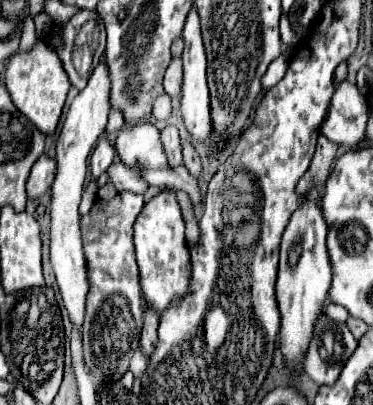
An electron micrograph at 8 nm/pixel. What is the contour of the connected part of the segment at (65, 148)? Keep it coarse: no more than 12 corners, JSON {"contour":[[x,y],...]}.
{"contour":[[105,58],[57,140],[49,260],[69,322],[89,292],[79,202],[109,116]]}

